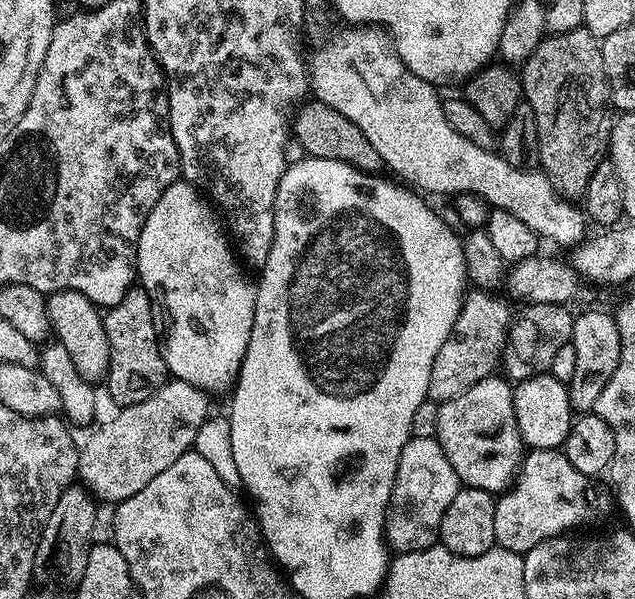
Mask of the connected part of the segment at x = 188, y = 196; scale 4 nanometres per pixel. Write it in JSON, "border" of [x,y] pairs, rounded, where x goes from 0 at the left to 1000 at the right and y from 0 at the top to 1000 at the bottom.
{"border":[[[282,301],[258,317],[250,337],[239,344],[217,399],[214,461],[227,486],[235,487],[254,533],[255,528],[261,533],[255,596],[261,599],[263,623],[272,633],[296,638],[326,658],[361,656],[373,636],[384,591],[391,584],[391,564],[397,558],[402,476],[381,456],[383,442],[351,376],[346,367],[343,376],[329,346],[332,342],[320,322],[291,301]]]}

